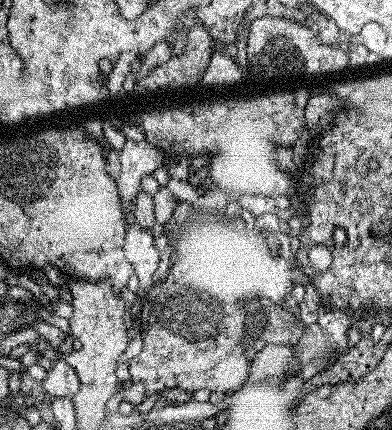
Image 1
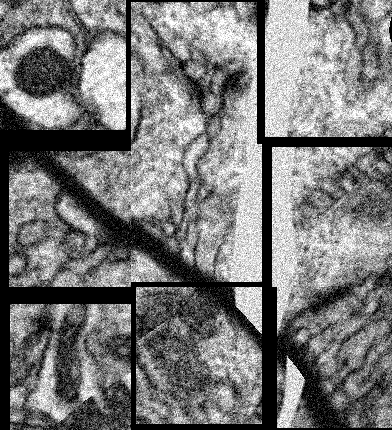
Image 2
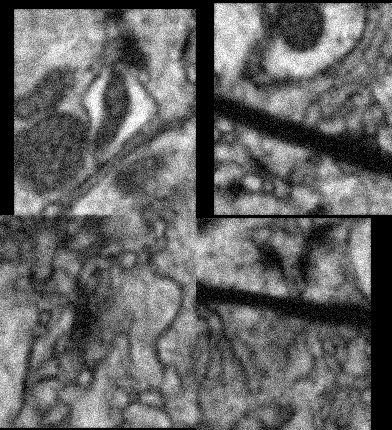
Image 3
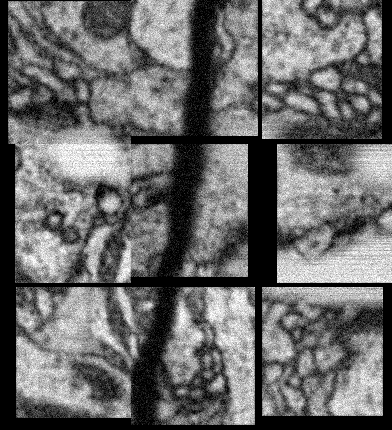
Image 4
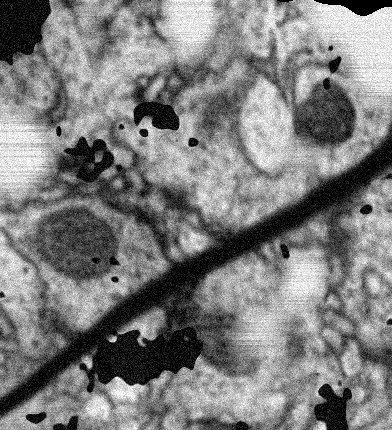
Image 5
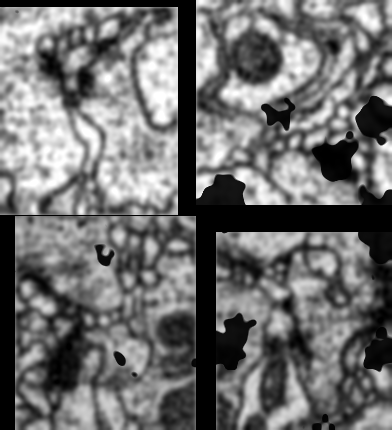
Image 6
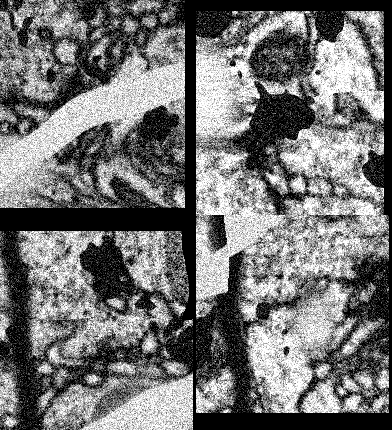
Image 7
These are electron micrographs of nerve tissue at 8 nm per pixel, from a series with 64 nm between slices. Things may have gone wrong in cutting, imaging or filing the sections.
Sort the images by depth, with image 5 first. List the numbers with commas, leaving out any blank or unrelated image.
5, 1, 7, 4, 2, 6, 3

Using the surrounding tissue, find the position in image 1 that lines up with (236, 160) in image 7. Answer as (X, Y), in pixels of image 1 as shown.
(331, 132)

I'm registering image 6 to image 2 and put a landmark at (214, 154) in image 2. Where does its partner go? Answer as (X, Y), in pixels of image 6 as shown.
(71, 138)

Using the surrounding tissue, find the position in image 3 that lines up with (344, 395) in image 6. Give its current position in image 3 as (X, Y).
(189, 93)

